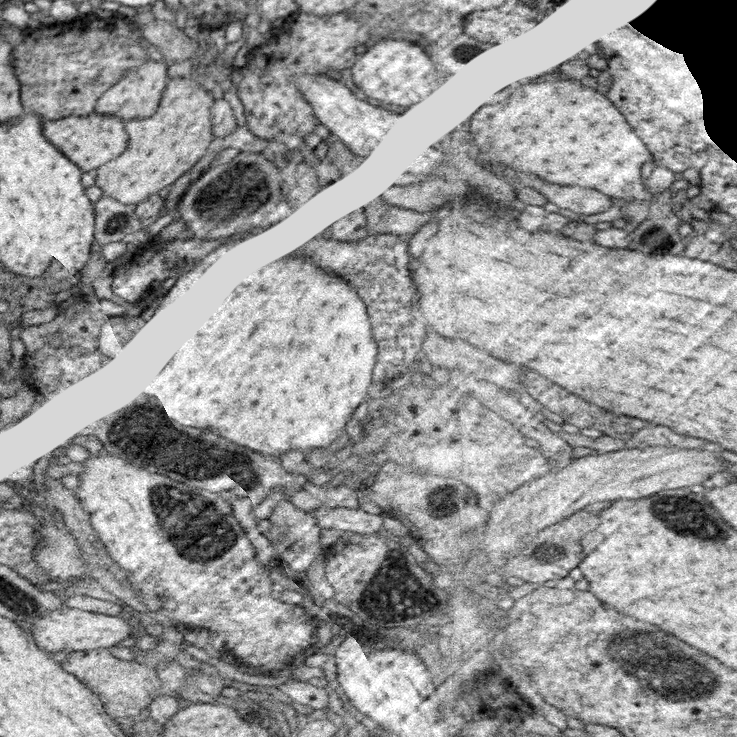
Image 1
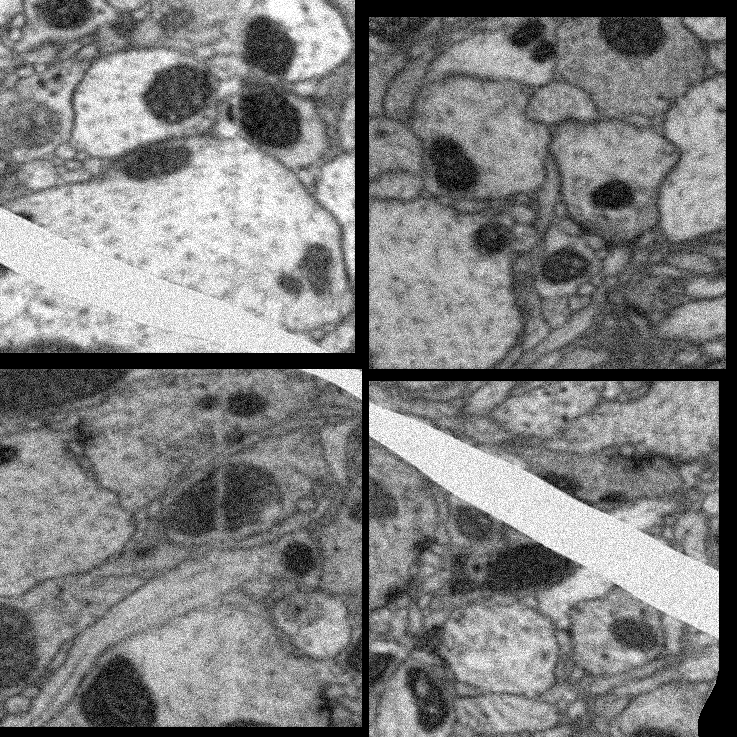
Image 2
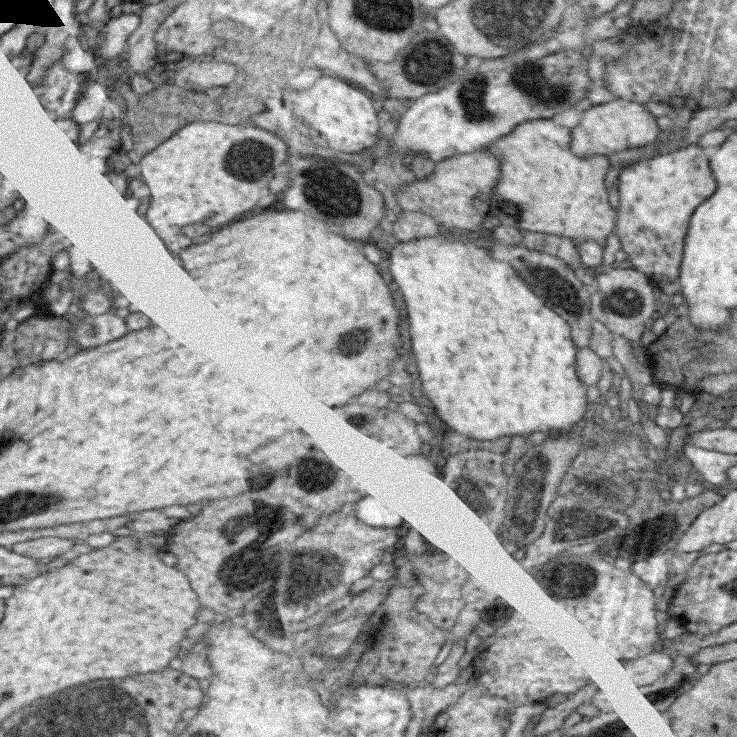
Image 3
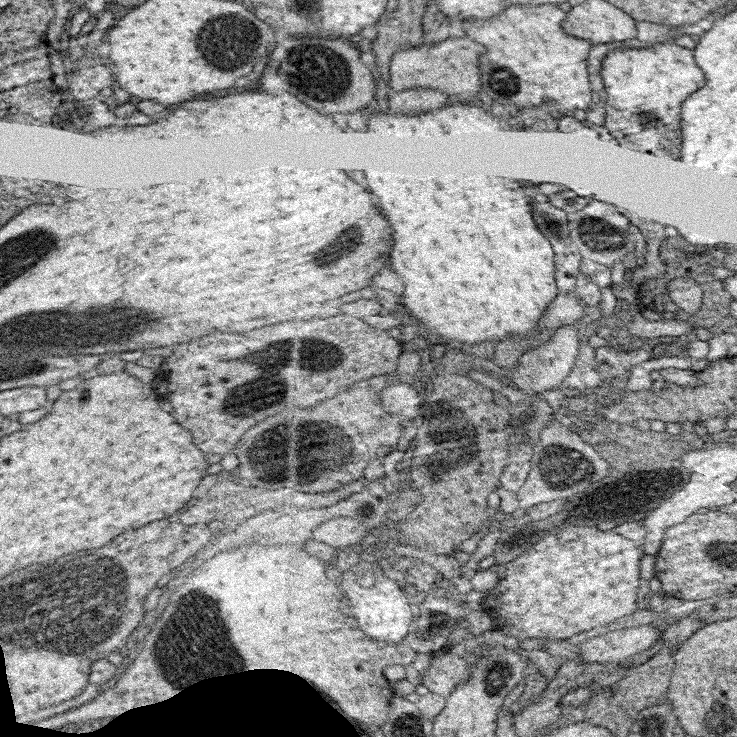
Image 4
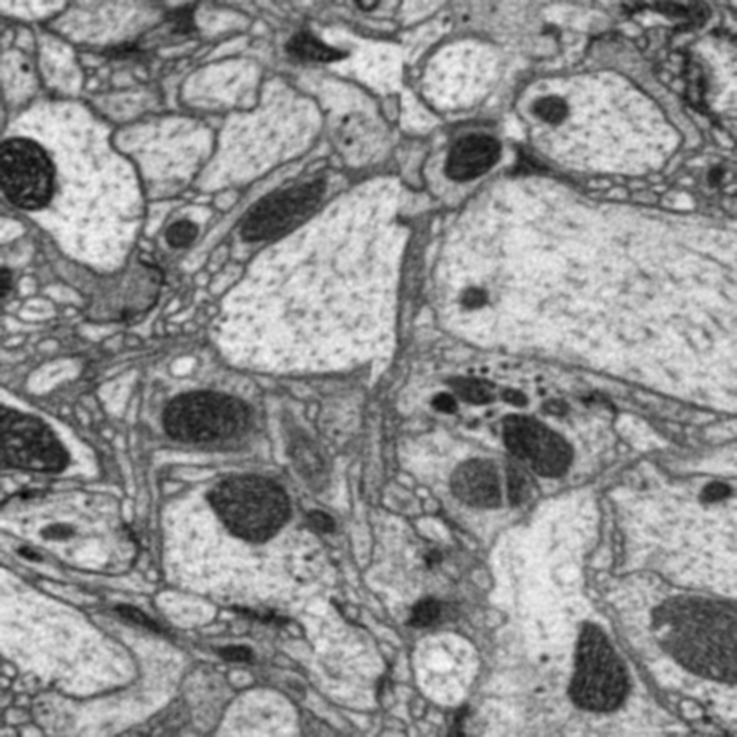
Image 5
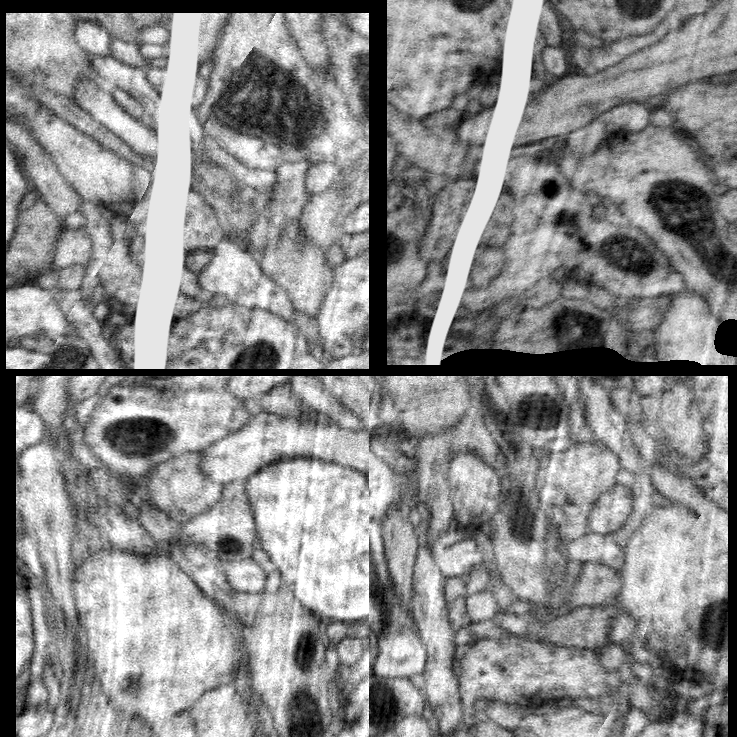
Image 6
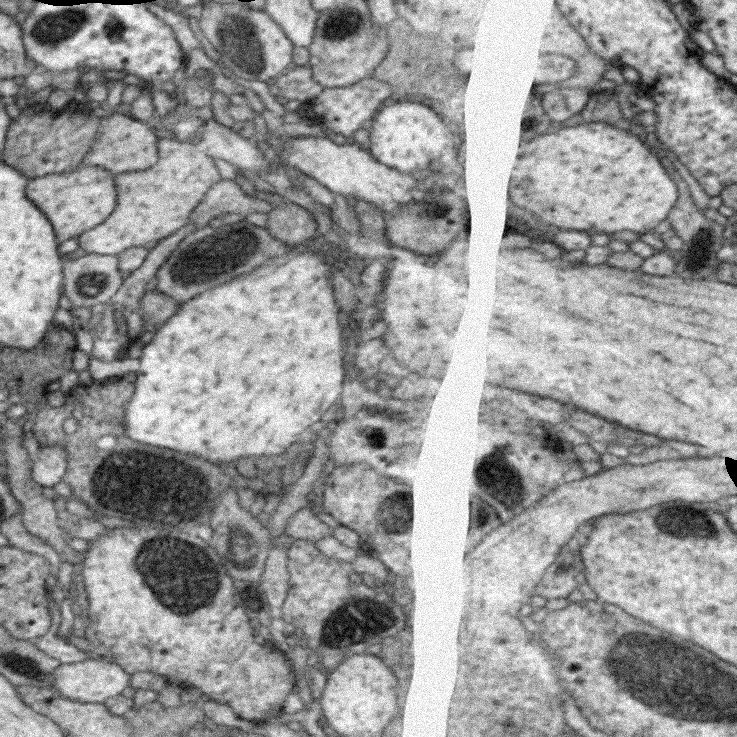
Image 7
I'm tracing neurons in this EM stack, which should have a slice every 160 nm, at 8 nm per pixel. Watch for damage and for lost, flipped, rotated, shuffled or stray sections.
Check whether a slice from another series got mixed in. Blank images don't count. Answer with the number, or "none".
6

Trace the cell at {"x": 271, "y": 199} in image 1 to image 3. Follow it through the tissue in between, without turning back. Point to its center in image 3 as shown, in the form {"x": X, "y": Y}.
{"x": 549, "y": 277}

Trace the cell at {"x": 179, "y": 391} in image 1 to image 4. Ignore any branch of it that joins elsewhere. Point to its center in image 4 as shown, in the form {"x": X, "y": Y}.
{"x": 478, "y": 262}

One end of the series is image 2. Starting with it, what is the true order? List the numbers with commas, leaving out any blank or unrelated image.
2, 4, 3, 5, 7, 1

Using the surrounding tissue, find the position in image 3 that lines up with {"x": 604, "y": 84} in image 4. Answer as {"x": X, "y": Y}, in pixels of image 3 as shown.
{"x": 622, "y": 194}

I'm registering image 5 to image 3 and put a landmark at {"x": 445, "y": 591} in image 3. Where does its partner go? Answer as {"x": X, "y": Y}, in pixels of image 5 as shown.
{"x": 350, "y": 484}

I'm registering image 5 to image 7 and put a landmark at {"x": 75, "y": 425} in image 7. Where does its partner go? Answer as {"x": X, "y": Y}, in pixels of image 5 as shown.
{"x": 150, "y": 364}

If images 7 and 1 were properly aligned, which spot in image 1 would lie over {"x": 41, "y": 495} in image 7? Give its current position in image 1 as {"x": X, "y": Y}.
{"x": 24, "y": 411}

